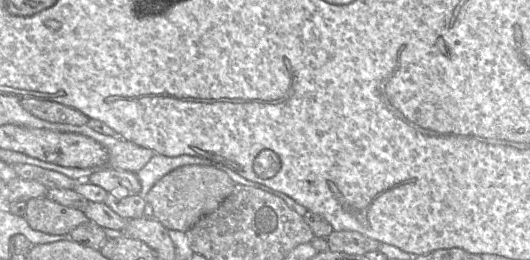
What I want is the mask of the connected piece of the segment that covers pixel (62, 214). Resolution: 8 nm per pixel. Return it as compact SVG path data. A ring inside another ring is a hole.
M47 197L28 200L24 218L33 230L50 235L69 235L77 226L90 221L83 211L63 206Z

